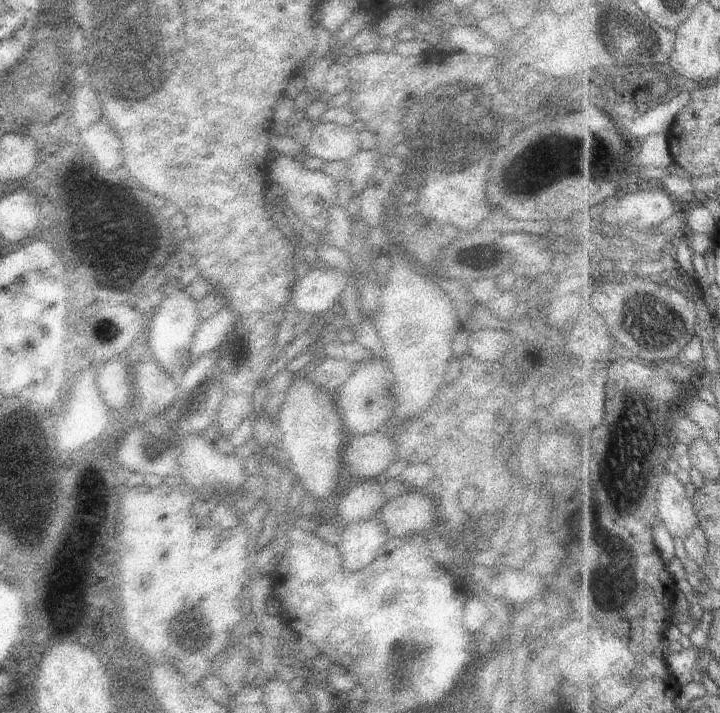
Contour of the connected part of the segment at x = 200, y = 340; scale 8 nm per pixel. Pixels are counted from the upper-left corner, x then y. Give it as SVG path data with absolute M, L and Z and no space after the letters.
M224 308L218 314L214 314L210 320L202 322L200 330L196 331L196 338L190 349L191 364L204 352L220 348L220 344L237 329L238 324L238 312L232 312L230 308Z

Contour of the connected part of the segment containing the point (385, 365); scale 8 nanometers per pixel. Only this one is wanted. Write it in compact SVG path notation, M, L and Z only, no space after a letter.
M372 356L368 360L362 360L356 368L356 372L350 375L340 388L336 389L338 396L338 412L346 424L346 430L350 428L352 432L358 434L366 434L366 432L374 432L378 428L382 428L390 416L392 416L392 382L394 376L390 372L390 362L382 356Z

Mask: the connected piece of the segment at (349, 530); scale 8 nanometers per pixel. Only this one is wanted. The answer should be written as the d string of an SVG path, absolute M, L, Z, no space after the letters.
M379 517L349 524L343 532L344 540L338 548L348 570L362 570L374 562L390 537Z

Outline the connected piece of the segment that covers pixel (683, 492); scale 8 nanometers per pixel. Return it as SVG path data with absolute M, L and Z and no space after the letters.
M672 472L664 474L664 484L660 490L660 506L662 506L662 518L666 520L666 526L674 536L688 538L696 532L694 526L700 520L695 502L688 496L688 490L680 482L680 478Z

